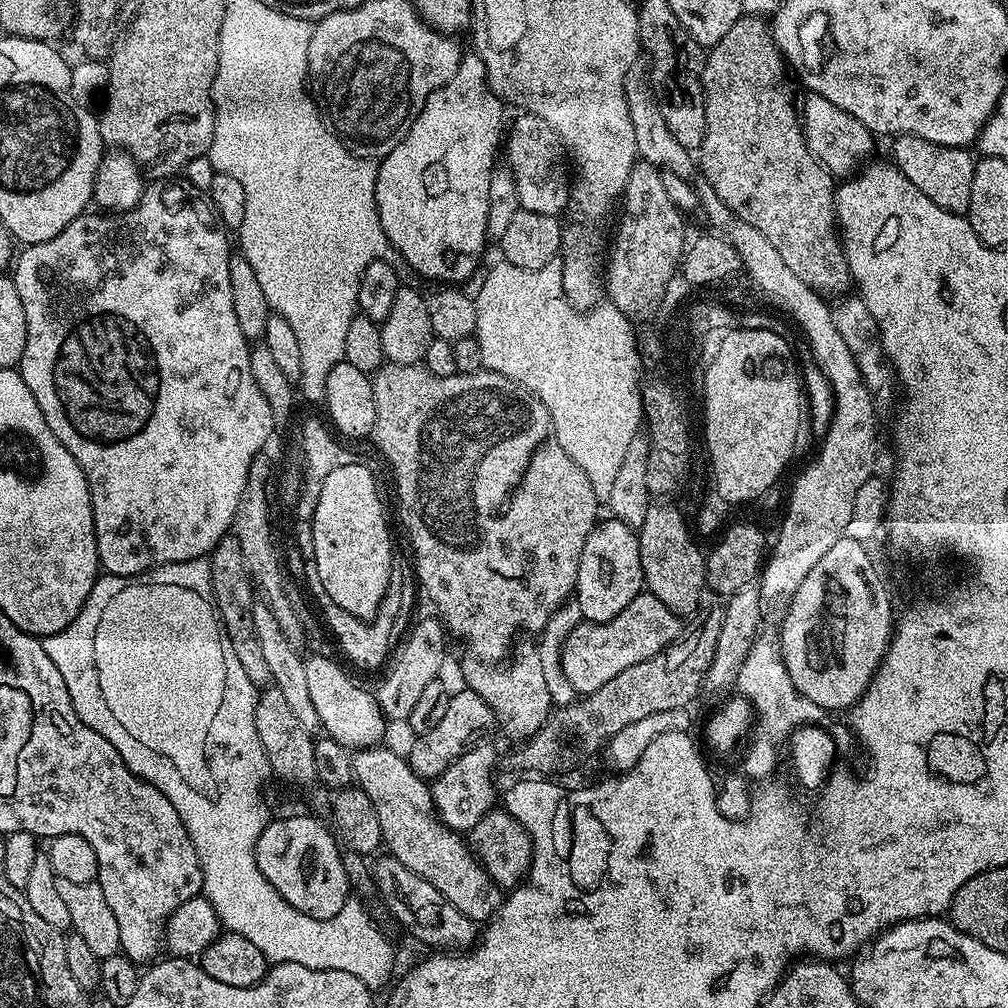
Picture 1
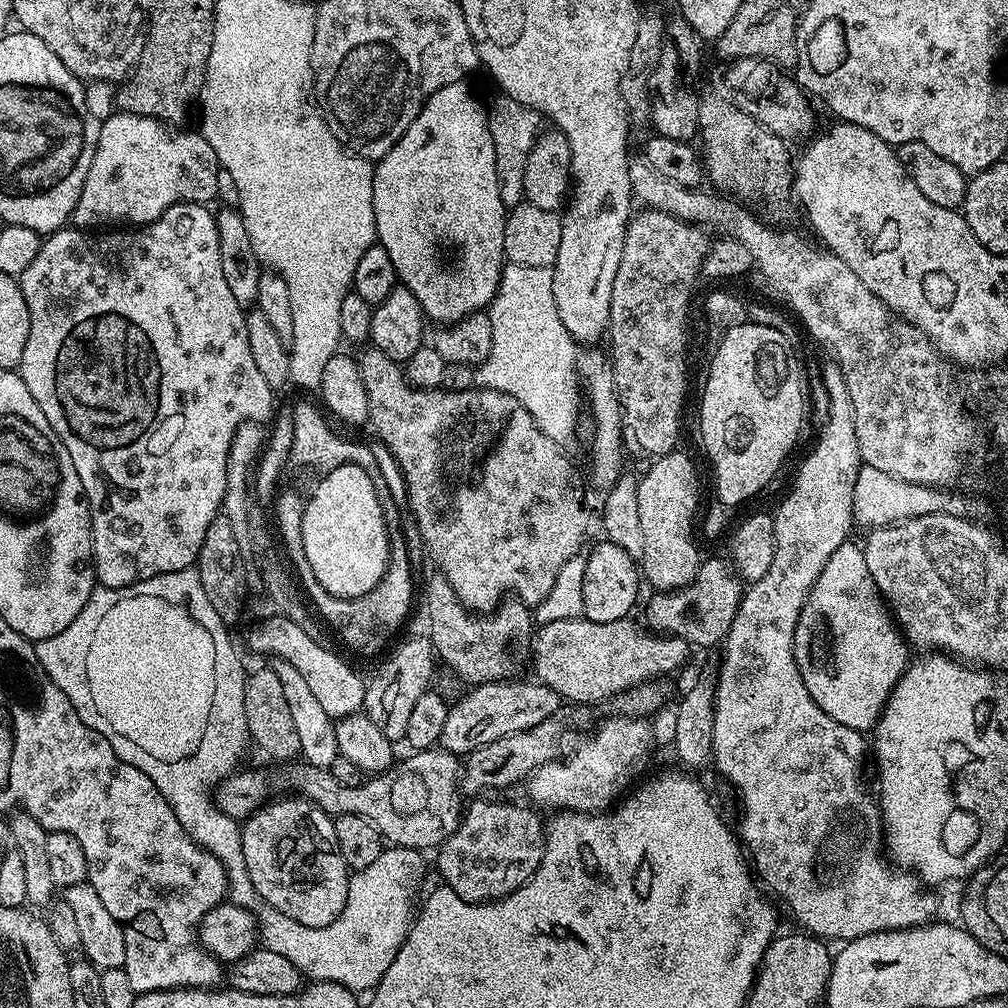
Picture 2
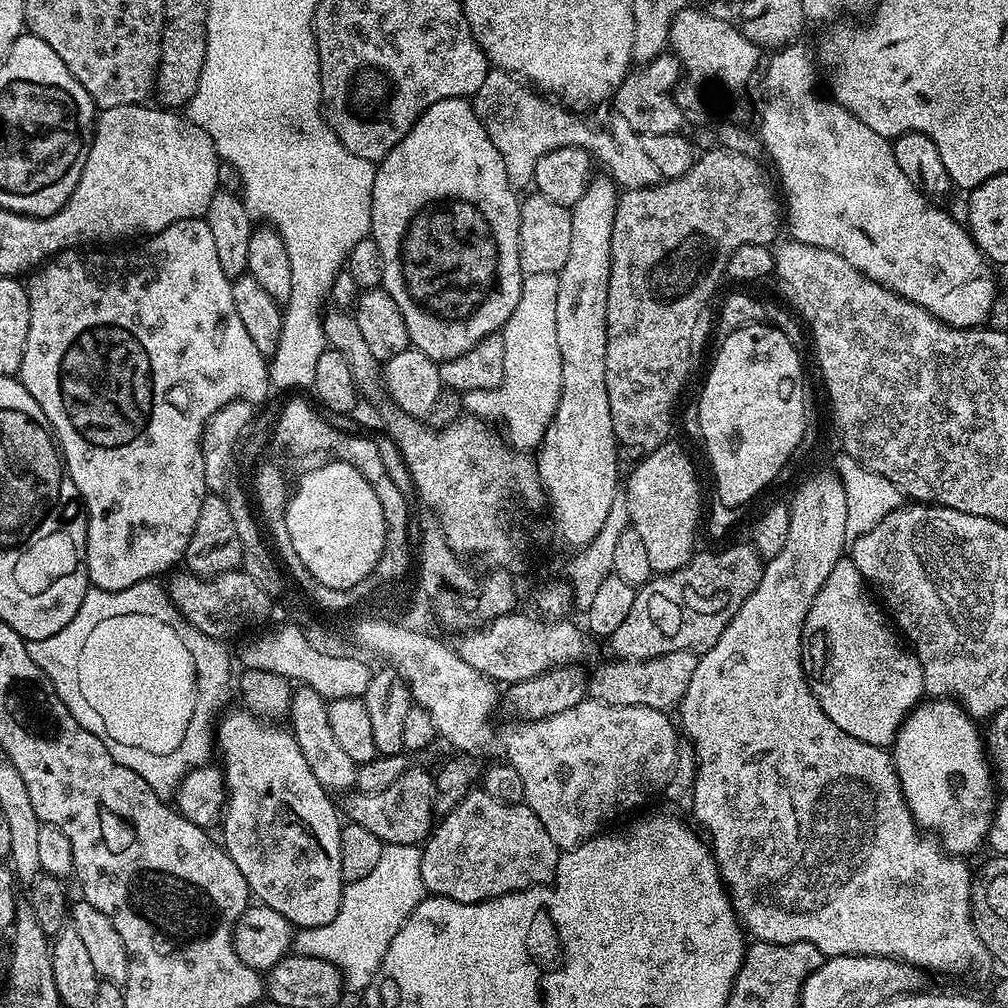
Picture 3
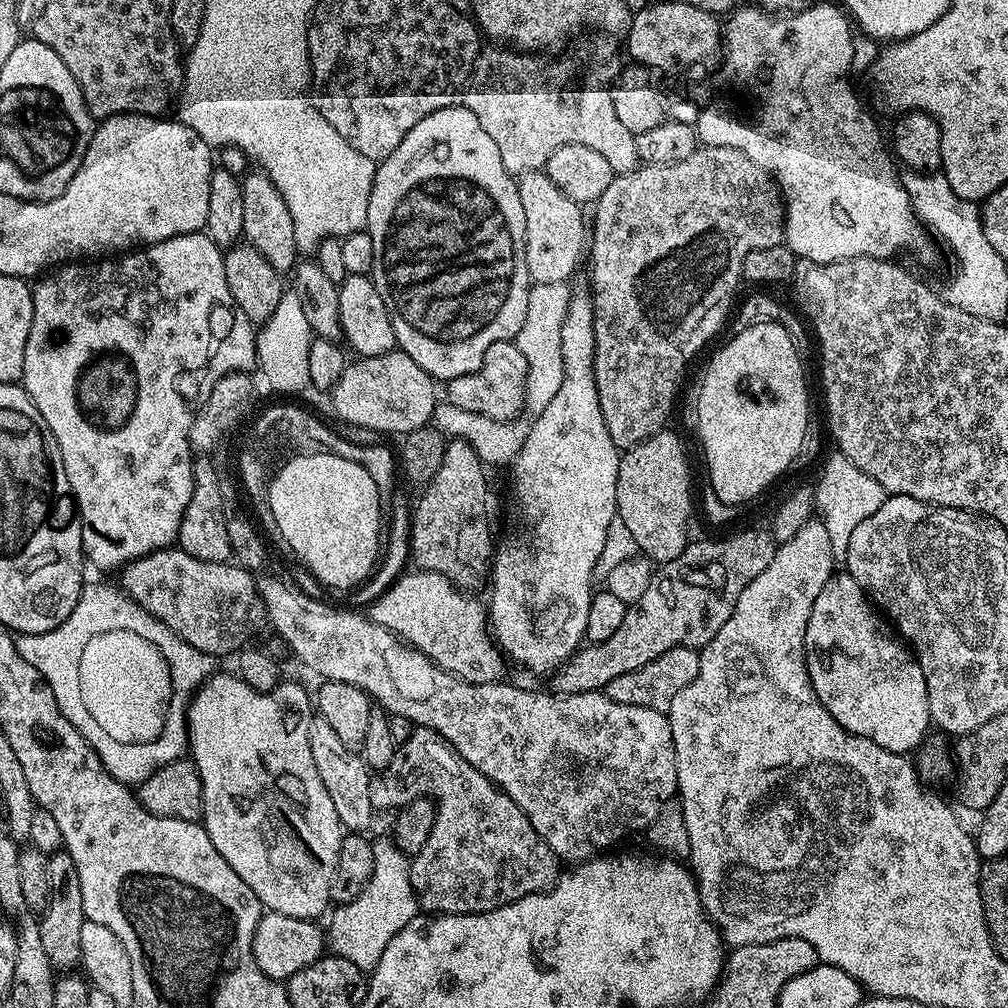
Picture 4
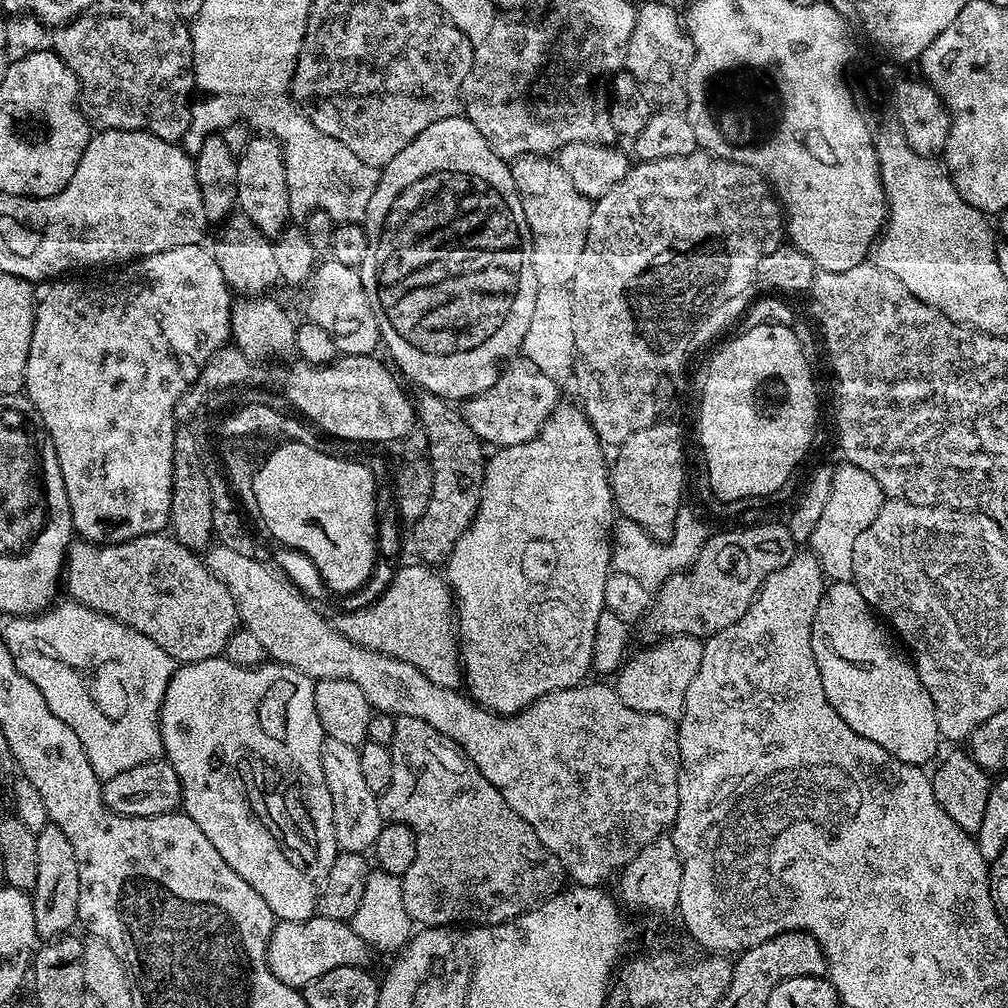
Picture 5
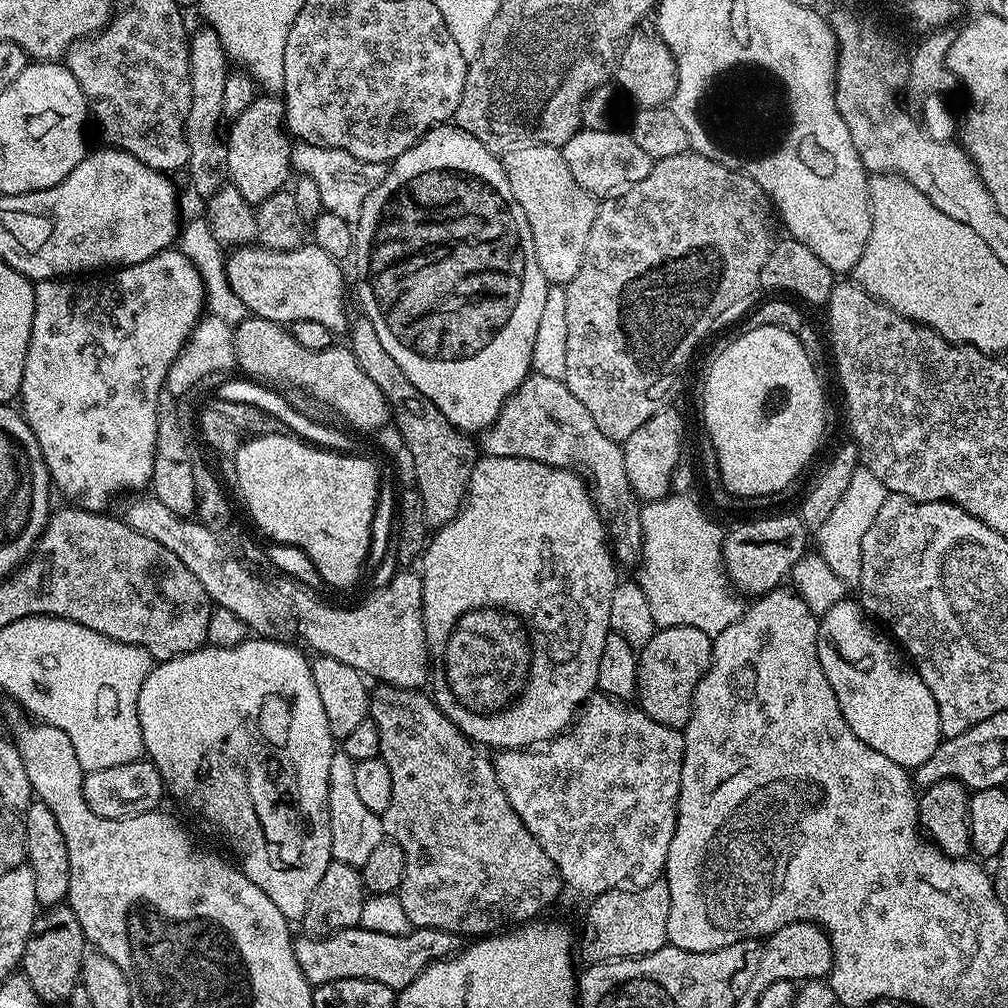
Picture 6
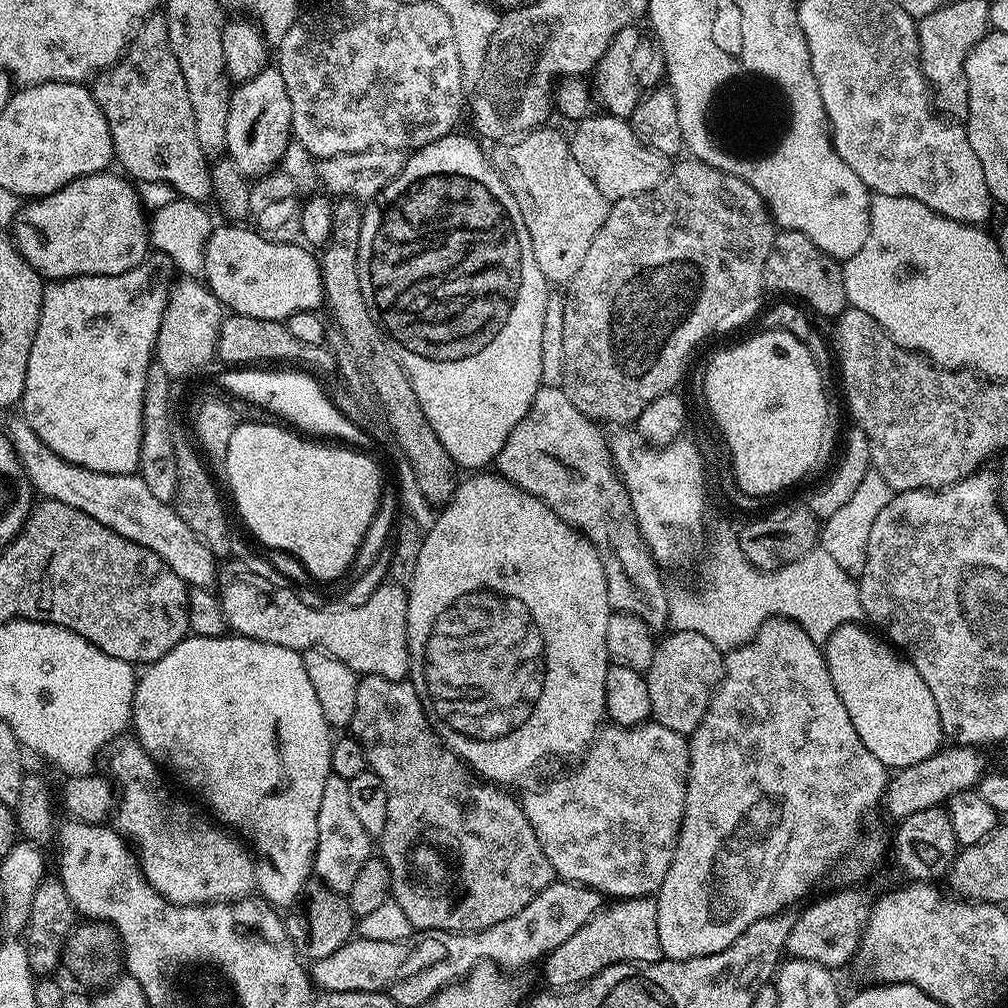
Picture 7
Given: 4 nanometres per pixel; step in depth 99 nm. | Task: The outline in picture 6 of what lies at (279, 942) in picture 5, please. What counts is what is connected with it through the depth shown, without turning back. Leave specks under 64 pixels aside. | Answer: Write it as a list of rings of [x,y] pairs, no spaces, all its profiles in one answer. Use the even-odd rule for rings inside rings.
[[[359,926],[341,932],[329,932],[326,936],[297,935],[292,946],[302,974],[313,986],[342,978],[366,978],[382,982],[382,986],[390,986],[393,990],[410,986],[410,982],[422,974],[427,964],[443,960],[457,948],[457,937],[451,932],[418,928],[404,936],[395,936]]]

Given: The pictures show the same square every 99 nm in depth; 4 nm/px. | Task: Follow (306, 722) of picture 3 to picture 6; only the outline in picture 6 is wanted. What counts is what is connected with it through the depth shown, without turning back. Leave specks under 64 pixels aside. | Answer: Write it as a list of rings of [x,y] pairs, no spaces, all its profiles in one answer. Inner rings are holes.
[[[342,750],[333,751],[329,778],[330,838],[332,859],[361,869],[370,854],[386,840],[386,837],[378,813],[369,810],[360,799],[354,783],[355,765],[356,761]]]

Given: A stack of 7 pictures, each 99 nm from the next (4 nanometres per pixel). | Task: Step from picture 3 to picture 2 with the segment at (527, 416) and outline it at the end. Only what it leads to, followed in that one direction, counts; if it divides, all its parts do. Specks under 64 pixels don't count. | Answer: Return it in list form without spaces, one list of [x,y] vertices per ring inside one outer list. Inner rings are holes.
[[[505,263],[496,297],[486,315],[492,327],[490,354],[475,369],[475,383],[481,389],[510,393],[532,415],[542,434],[557,442],[570,439],[580,412],[576,367],[582,348],[558,318],[552,269]]]

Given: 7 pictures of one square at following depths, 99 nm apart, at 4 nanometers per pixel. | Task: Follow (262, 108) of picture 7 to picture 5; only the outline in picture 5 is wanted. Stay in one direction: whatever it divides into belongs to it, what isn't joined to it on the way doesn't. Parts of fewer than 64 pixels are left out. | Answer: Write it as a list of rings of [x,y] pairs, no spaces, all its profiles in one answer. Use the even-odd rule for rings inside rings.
[[[256,134],[247,141],[245,149],[238,158],[238,198],[239,211],[262,234],[275,238],[290,224],[290,194],[286,182],[286,166],[284,155],[280,149],[280,141],[267,134]]]

